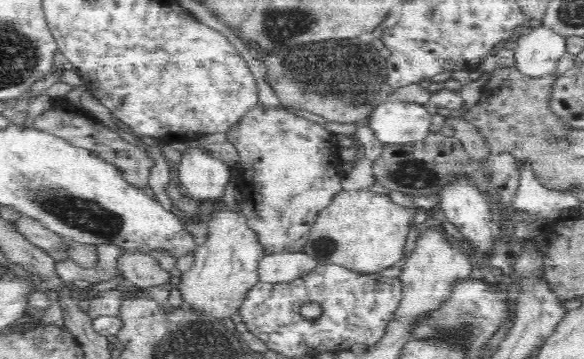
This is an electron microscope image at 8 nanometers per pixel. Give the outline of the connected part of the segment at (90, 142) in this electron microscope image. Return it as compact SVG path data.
M61 97L53 99L53 107L36 116L33 128L40 129L62 139L69 141L74 147L86 148L97 156L115 165L123 173L124 179L137 188L144 188L149 180L150 169L154 167L154 160L148 156L146 150L130 144L118 136L116 131L104 126L102 122L88 113L82 106L70 104Z

